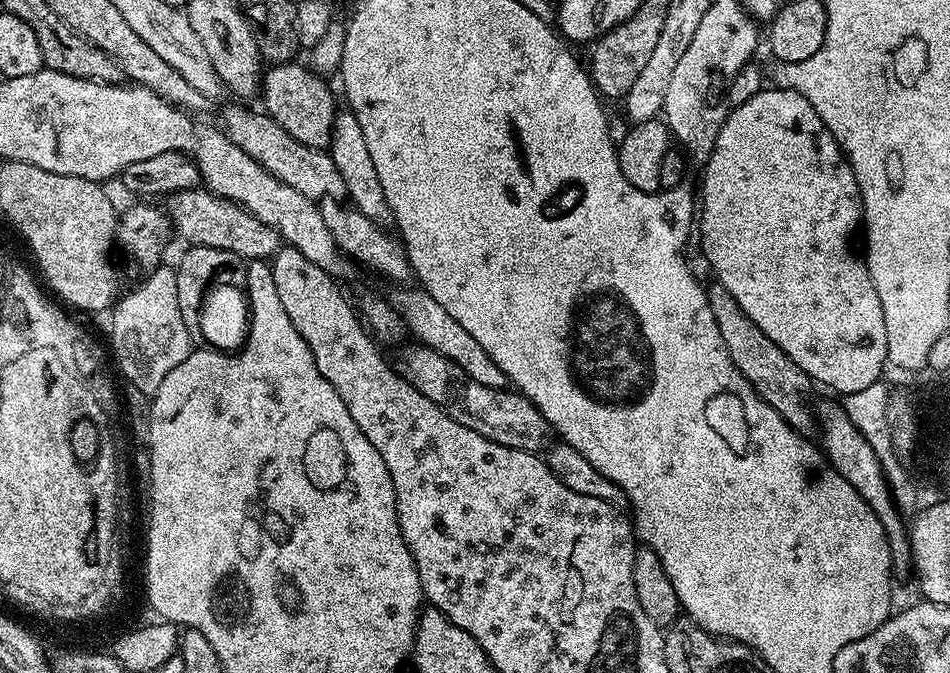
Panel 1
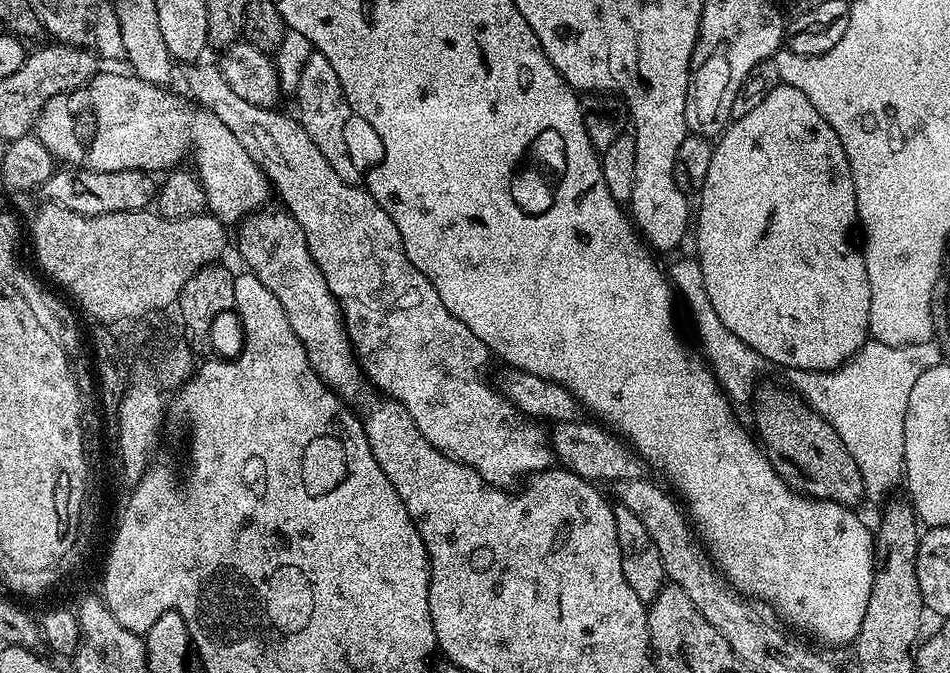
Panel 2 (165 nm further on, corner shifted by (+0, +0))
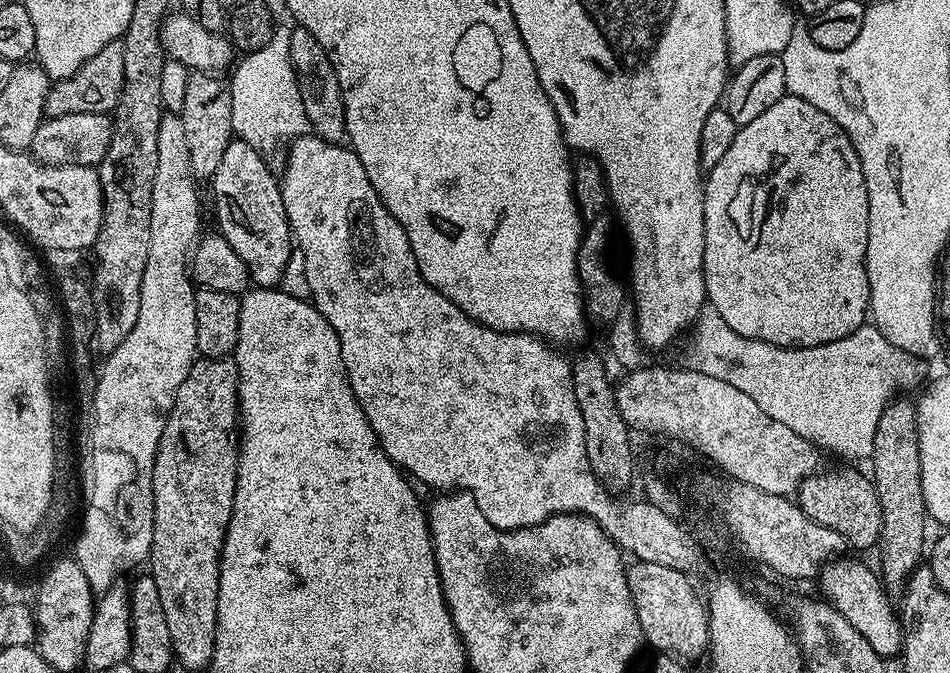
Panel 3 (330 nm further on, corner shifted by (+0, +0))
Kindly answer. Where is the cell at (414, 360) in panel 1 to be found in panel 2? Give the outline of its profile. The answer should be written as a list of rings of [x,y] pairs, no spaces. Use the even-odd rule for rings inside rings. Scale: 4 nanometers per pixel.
[[[587,419],[556,422],[551,425],[550,443],[553,457],[569,472],[578,474],[583,480],[615,482],[641,475],[642,461],[631,447],[603,423]]]

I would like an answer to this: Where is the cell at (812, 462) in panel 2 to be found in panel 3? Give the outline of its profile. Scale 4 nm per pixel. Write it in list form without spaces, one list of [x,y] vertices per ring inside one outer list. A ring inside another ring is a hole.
[[[844,467],[848,468],[840,468],[837,472],[815,472],[800,483],[794,493],[794,499],[805,514],[814,518],[814,522],[826,526],[826,530],[842,534],[842,538],[853,549],[875,549],[879,545],[882,530],[882,506],[878,502],[876,487],[865,473],[863,476],[852,469],[855,467]]]

